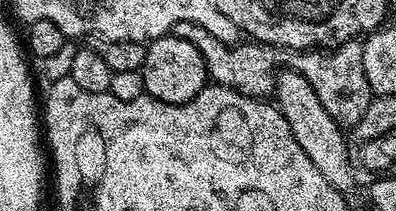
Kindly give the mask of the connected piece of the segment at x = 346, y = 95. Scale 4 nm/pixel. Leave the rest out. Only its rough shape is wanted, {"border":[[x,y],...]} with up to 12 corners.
{"border":[[362,42],[301,51],[292,68],[315,87],[342,127],[364,117],[374,96]]}

